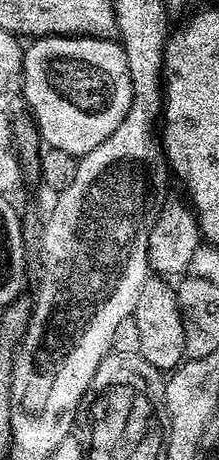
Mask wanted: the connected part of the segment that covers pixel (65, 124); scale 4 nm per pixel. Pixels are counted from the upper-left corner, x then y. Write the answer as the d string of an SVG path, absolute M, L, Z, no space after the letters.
M47 34L44 38L31 39L24 46L22 102L28 105L27 113L36 123L36 133L45 147L62 148L62 152L77 156L98 148L98 144L102 144L102 140L106 140L106 136L114 133L122 120L126 120L126 112L130 112L130 68L126 64L123 45L110 38L74 34Z

